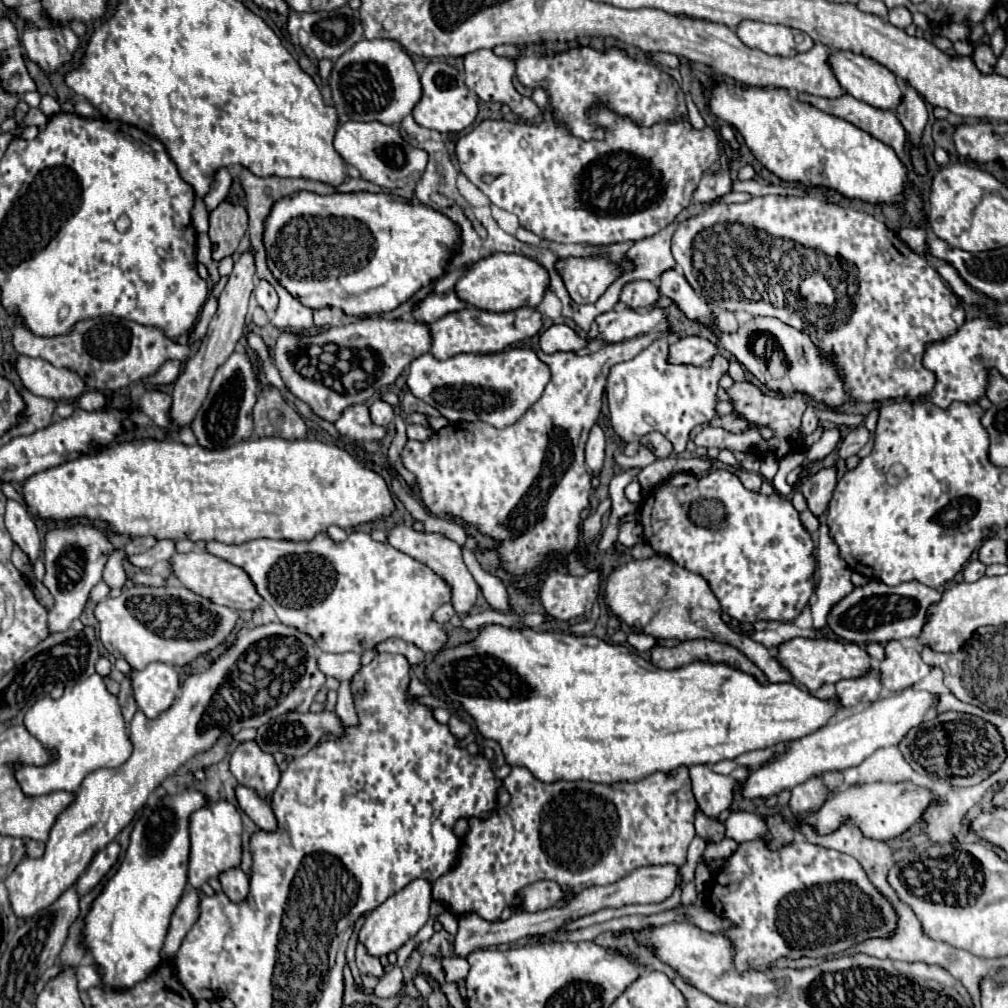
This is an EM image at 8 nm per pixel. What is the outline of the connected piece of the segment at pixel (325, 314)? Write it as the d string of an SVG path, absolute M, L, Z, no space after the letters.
M322 307L322 309L316 309L314 311L314 323L316 325L328 325L328 323L332 323L340 317L341 313L345 316L344 312L339 308Z

